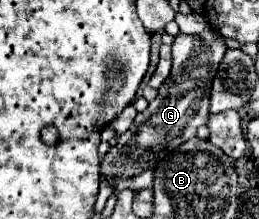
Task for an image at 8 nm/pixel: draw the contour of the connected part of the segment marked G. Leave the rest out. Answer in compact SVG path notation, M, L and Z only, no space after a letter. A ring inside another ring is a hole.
M178 34L172 44L172 72L170 78L160 86L158 98L148 104L148 108L136 116L132 128L118 138L118 144L100 162L100 174L104 180L112 182L114 196L118 190L140 192L150 188L154 182L154 170L158 160L168 152L196 136L196 128L206 124L210 108L210 82L218 70L218 64L226 52L222 38L204 42L198 36Z

